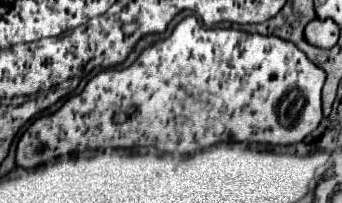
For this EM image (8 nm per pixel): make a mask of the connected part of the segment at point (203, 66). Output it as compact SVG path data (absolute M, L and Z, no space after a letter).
M186 17L172 35L148 47L128 69L100 71L82 93L68 99L56 113L36 119L20 137L16 165L32 169L50 157L104 147L156 147L162 153L196 153L222 141L292 145L300 143L322 121L320 91L326 73L314 67L302 51L278 37L238 29L206 29L196 17Z

